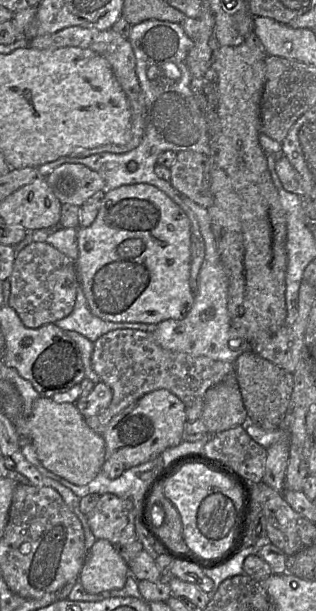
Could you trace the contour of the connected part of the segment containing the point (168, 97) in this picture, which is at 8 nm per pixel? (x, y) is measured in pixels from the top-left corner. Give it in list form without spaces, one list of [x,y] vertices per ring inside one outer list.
[[[147,20],[132,25],[127,37],[135,56],[135,72],[144,99],[145,130],[141,143],[126,153],[103,152],[89,157],[61,157],[53,162],[39,166],[40,177],[46,178],[57,167],[64,164],[82,164],[97,172],[105,182],[105,191],[123,185],[144,183],[152,185],[165,193],[187,215],[191,223],[190,240],[190,283],[195,293],[201,261],[205,257],[205,244],[198,221],[193,212],[185,205],[181,194],[171,183],[162,180],[154,172],[158,156],[167,150],[174,152],[191,150],[208,157],[210,153],[210,135],[213,121],[206,111],[200,108],[197,96],[191,89],[191,75],[186,65],[186,57],[193,46],[182,29],[181,24],[161,20]]]

